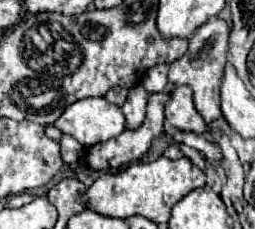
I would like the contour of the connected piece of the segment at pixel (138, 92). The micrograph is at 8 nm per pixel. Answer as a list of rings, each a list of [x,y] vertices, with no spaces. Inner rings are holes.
[[[137,83],[135,87],[129,89],[129,95],[123,103],[123,113],[127,117],[127,129],[135,129],[139,127],[139,123],[143,123],[143,115],[145,115],[145,105],[149,99],[149,91],[145,91],[145,87],[141,83]]]

